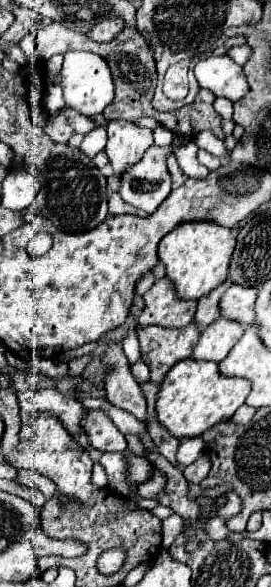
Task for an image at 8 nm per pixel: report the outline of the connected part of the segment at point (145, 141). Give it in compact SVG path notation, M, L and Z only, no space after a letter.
M109 121L105 153L115 177L121 177L153 145L153 131L141 129L131 121Z

